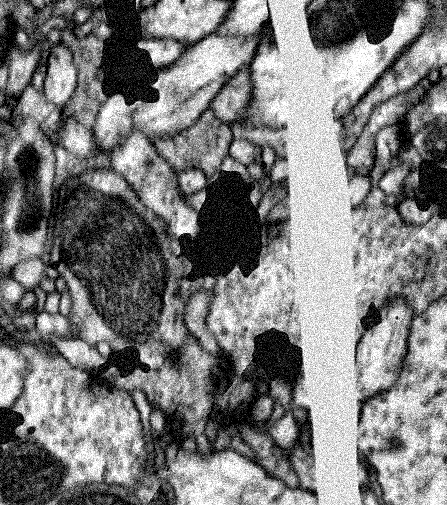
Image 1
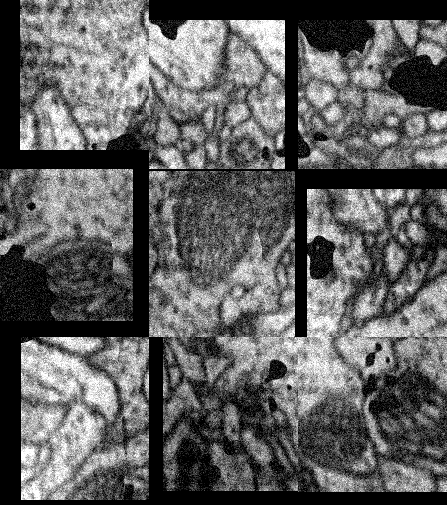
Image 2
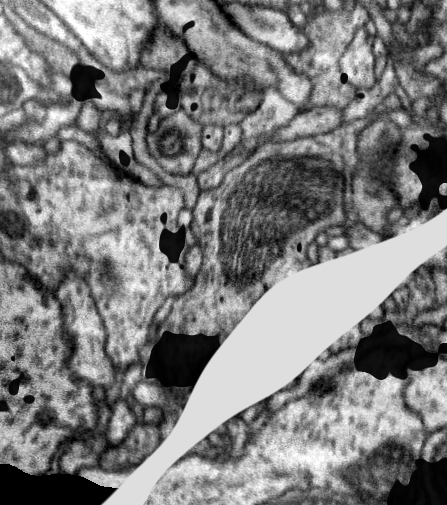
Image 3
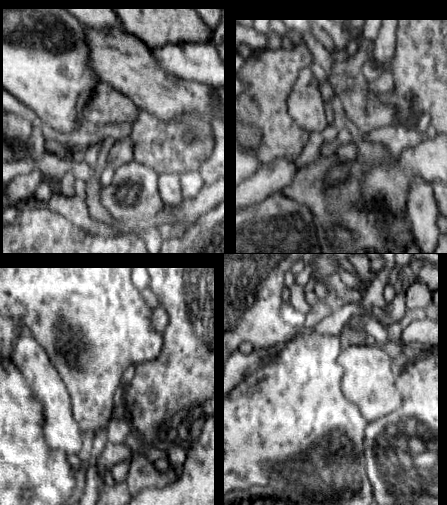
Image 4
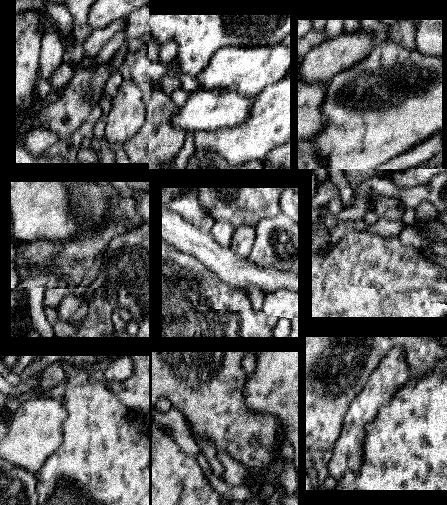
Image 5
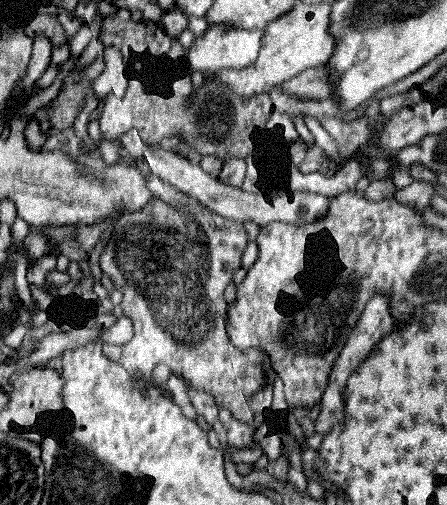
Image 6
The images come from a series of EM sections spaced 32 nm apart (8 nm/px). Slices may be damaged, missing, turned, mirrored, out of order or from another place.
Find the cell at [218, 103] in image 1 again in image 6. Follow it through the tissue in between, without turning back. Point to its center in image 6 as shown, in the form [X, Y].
[308, 85]

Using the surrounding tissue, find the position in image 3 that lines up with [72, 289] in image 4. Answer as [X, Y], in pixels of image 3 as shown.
[123, 228]

